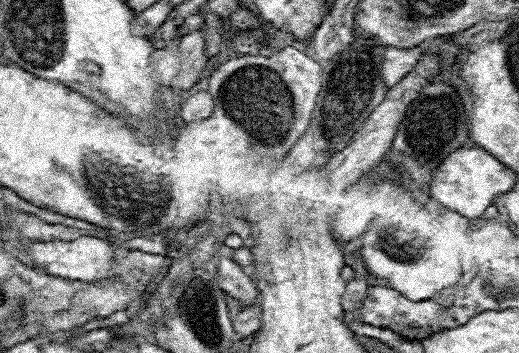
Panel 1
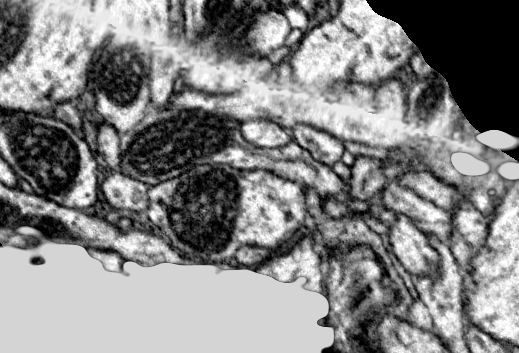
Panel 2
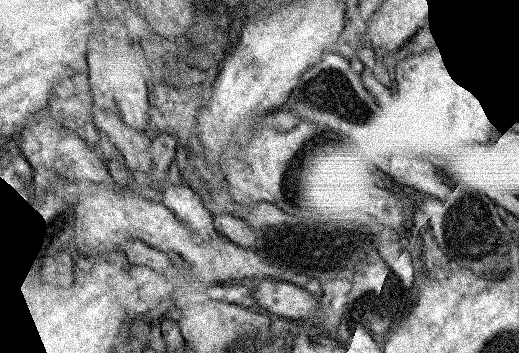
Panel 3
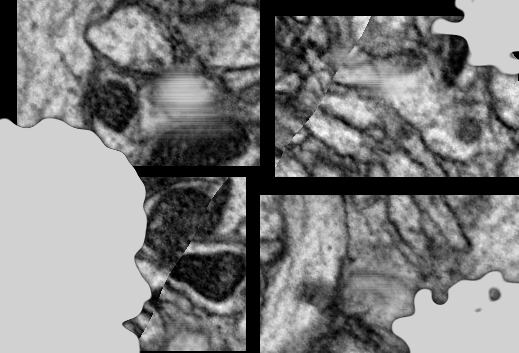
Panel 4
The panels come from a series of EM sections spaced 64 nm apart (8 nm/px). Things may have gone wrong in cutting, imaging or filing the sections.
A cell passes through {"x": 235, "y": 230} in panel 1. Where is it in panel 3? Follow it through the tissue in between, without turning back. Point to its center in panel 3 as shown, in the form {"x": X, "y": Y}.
{"x": 186, "y": 205}

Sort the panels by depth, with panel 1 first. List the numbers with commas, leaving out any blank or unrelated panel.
1, 2, 3, 4

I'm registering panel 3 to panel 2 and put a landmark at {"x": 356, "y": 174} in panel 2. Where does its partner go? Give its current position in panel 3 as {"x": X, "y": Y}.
{"x": 163, "y": 171}

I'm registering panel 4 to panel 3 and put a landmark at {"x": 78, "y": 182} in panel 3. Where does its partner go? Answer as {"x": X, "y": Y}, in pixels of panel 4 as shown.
{"x": 446, "y": 120}

